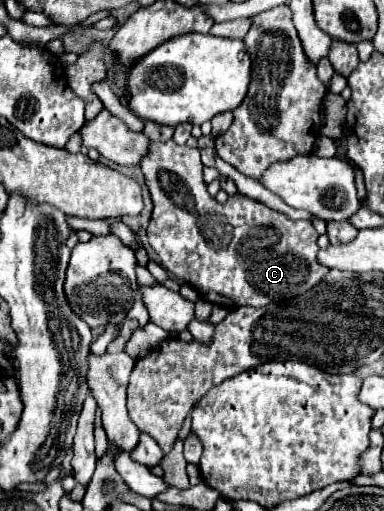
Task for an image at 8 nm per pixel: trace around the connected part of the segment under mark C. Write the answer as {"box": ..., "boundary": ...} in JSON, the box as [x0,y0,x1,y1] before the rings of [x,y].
{"box":[140,139,328,309],"boundary":[[[172,139],[156,141],[151,143],[150,155],[142,159],[140,166],[154,201],[152,221],[148,225],[148,241],[158,253],[162,267],[190,283],[202,299],[228,309],[238,305],[264,307],[276,301],[276,297],[290,299],[306,293],[328,273],[328,269],[316,261],[316,253],[320,251],[316,245],[318,233],[308,221],[292,221],[246,195],[234,195],[224,205],[212,199],[202,179],[202,161],[198,149],[176,145]]]}

